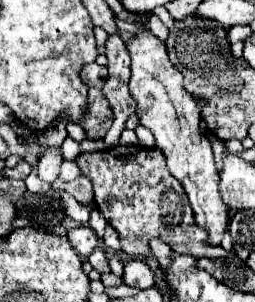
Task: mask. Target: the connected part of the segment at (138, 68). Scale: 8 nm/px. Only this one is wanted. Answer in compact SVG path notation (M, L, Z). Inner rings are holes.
M148 28L136 32L136 40L126 46L132 58L130 92L138 104L136 114L140 124L154 134L156 146L168 160L170 174L184 186L194 210L194 222L208 232L208 244L220 246L228 226L228 208L222 204L218 192L218 170L210 140L200 130L200 108L196 106L196 98L184 90L182 74L170 62L164 42L158 40Z

